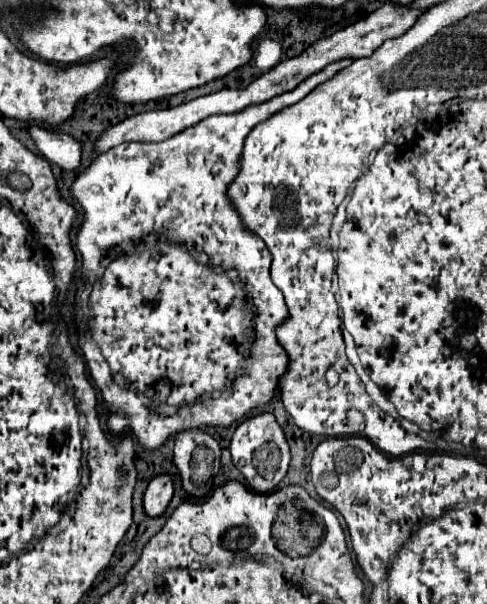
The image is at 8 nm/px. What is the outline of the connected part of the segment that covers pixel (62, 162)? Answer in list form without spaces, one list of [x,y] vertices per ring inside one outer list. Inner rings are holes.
[[[30,127],[30,135],[36,141],[38,151],[52,163],[60,165],[66,171],[74,171],[82,163],[82,145],[78,139],[58,133],[52,129],[42,127]]]

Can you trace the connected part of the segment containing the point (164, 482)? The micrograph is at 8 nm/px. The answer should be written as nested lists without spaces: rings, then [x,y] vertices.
[[[162,473],[158,477],[154,477],[144,493],[144,511],[150,515],[150,517],[158,517],[166,511],[168,507],[168,501],[172,499],[174,495],[174,483],[172,483],[172,475],[168,473]]]

